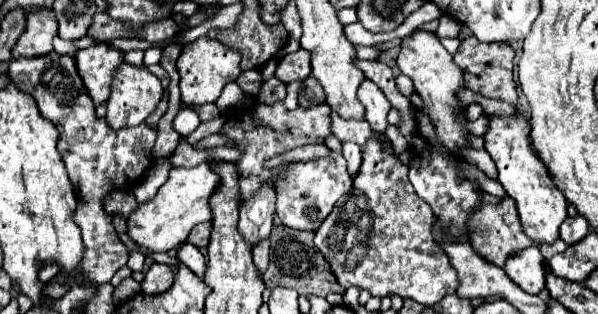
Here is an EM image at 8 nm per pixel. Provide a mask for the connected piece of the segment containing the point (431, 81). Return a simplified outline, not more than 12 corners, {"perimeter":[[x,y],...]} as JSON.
{"perimeter":[[436,32],[402,38],[412,78],[438,140],[466,146],[460,68]]}

